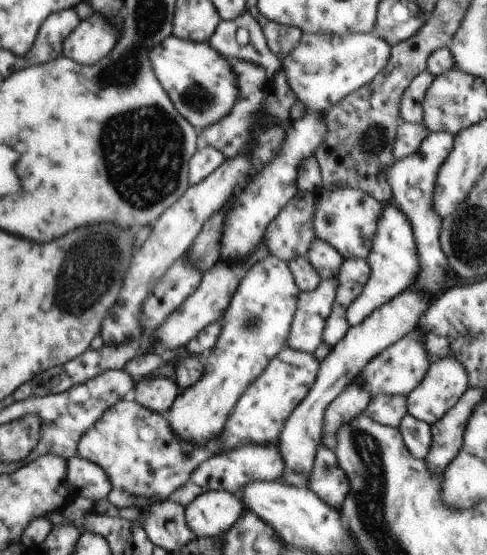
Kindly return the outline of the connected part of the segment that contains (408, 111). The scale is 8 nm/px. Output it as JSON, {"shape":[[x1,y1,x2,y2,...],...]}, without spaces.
{"shape":[[426,68,406,87,399,104,400,117,406,122,418,124,423,122,423,100,432,81,433,76]]}

